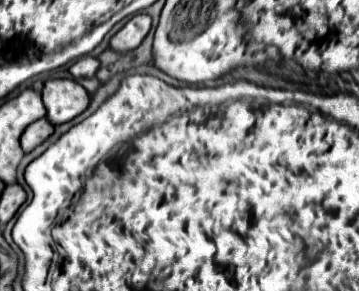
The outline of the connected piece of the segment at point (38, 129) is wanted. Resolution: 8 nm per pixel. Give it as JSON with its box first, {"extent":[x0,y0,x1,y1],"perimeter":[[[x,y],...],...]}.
{"extent":[20,118,54,152],"perimeter":[[[42,118],[42,120],[32,122],[32,124],[24,130],[24,134],[22,134],[22,138],[20,138],[22,150],[24,150],[24,152],[32,152],[32,150],[34,150],[36,146],[40,146],[48,136],[52,136],[52,132],[54,132],[54,124],[48,122],[48,118]]]}

